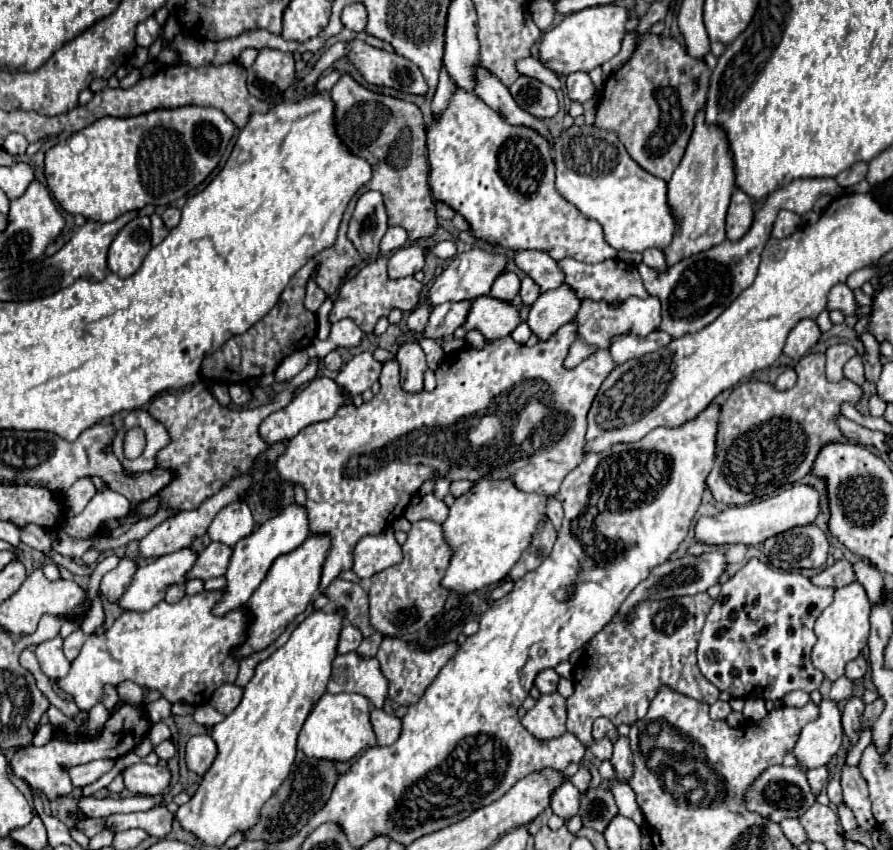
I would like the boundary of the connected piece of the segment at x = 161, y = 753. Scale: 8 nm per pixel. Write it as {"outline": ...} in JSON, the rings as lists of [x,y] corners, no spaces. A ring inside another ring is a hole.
{"outline":[[[166,740],[156,746],[154,749],[155,753],[162,760],[168,760],[177,754],[177,749],[171,740]]]}

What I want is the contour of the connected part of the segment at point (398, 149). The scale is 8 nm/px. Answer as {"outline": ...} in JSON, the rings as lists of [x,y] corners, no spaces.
{"outline":[[[344,74],[334,84],[330,96],[336,104],[338,136],[356,156],[362,156],[372,164],[372,180],[364,184],[356,196],[368,190],[382,192],[390,226],[406,228],[410,240],[432,236],[438,222],[428,186],[426,124],[420,108],[414,102],[368,90],[350,74]]]}

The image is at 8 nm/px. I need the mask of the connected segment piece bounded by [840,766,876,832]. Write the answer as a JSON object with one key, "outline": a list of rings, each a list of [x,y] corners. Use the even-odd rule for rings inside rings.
{"outline":[[[844,766],[840,782],[844,790],[844,802],[854,812],[858,828],[862,832],[872,832],[876,828],[876,820],[872,816],[872,802],[868,798],[868,784],[864,784],[864,776],[860,776],[860,768]]]}

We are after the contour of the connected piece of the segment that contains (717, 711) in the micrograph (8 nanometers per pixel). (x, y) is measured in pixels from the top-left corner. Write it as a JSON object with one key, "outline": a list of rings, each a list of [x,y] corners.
{"outline":[[[718,700],[718,702],[714,702],[710,706],[710,718],[712,720],[726,720],[730,712],[732,712],[730,710],[730,704],[728,702],[722,702],[722,700]]]}

